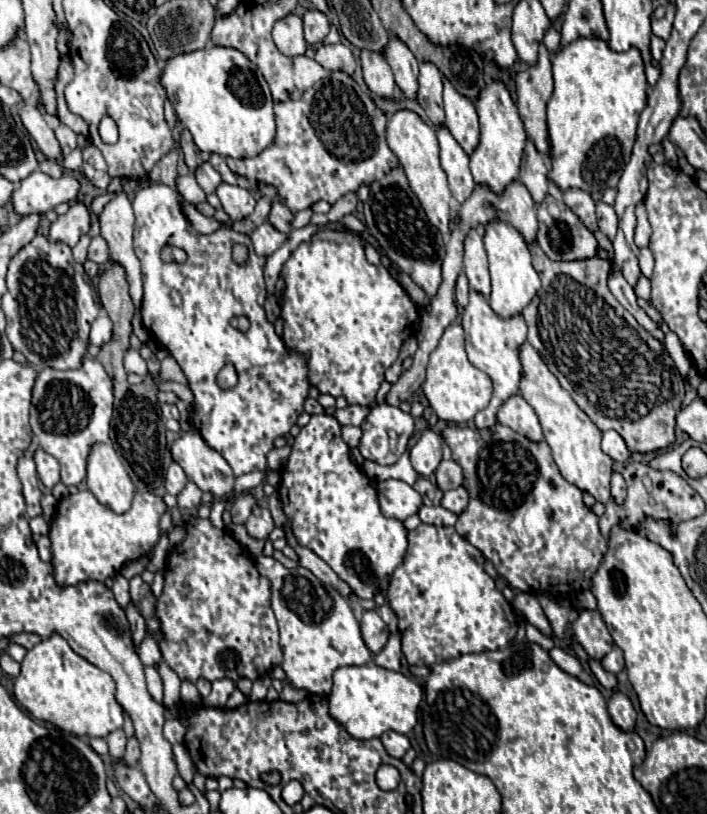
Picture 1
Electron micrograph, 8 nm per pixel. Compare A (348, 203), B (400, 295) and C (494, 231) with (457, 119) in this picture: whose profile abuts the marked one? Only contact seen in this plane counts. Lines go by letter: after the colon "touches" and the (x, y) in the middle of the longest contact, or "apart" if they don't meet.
A: apart
B: apart
C: apart

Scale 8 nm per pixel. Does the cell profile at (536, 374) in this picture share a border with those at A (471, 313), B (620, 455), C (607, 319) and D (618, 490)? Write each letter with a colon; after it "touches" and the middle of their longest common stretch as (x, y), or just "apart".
A: touches (521, 367)
B: touches (604, 452)
C: touches (563, 387)
D: touches (609, 483)

